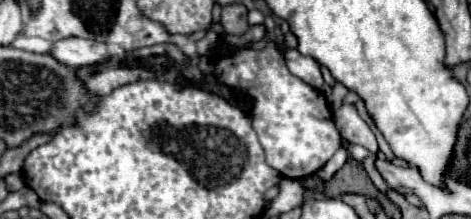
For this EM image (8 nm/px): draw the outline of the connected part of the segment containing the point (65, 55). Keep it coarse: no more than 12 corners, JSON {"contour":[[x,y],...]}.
{"contour":[[57,41],[51,55],[69,67],[101,65],[105,43]]}

